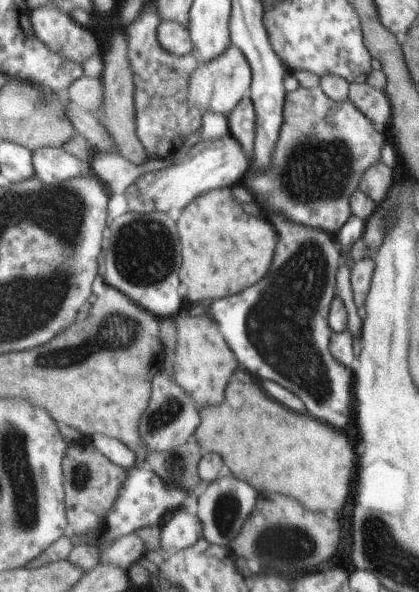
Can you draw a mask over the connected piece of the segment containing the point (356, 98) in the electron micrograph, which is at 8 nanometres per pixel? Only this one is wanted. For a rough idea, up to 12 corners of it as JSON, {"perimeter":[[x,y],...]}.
{"perimeter":[[367,82],[351,85],[348,99],[378,126],[392,107],[384,91]]}

